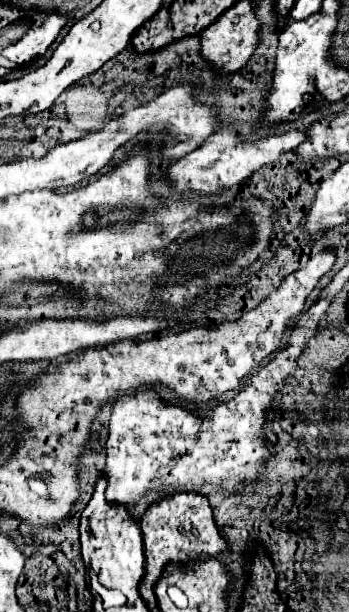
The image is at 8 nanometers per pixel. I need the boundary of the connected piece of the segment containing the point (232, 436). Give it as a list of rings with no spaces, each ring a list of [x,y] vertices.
[[[323,293],[297,321],[289,345],[279,349],[269,363],[253,375],[253,383],[243,387],[233,399],[219,403],[207,417],[197,417],[193,411],[167,403],[155,389],[117,397],[107,439],[107,499],[125,503],[131,509],[147,491],[167,495],[181,489],[199,489],[203,483],[215,483],[235,495],[241,485],[255,481],[255,475],[263,471],[269,457],[267,441],[261,437],[265,415],[271,411],[267,403],[271,403],[273,395],[283,387],[283,381],[297,369],[297,357],[315,335],[317,323],[329,303],[329,293]]]

